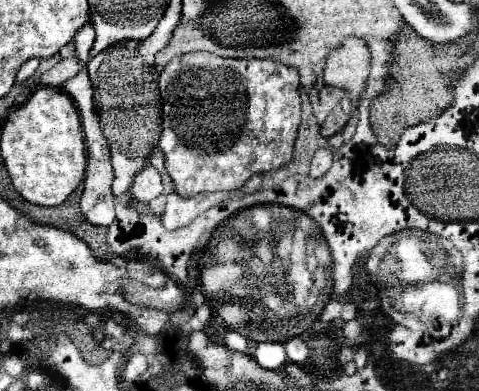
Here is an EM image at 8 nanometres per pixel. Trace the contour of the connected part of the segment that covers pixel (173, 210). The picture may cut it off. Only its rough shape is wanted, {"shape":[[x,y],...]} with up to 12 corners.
{"shape":[[209,52],[159,74],[161,216],[191,224],[287,164],[299,76]]}

